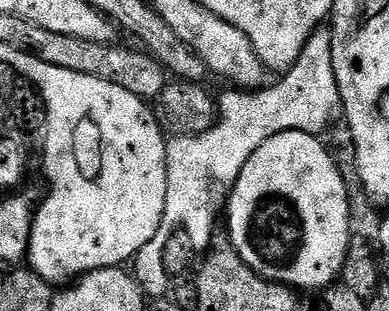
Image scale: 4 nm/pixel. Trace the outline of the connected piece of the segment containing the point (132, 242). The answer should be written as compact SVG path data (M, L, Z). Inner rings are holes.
M33 55L23 57L22 67L24 68L23 74L36 80L36 85L40 88L41 102L48 104L48 152L42 157L42 164L45 181L50 181L50 191L44 194L30 223L29 269L36 271L46 282L66 284L91 270L103 270L109 266L121 267L123 264L129 263L134 255L140 252L140 248L144 248L144 244L148 244L148 240L152 240L158 229L162 227L162 209L166 203L167 135L159 126L158 119L154 117L151 107L143 99L132 96L132 92L124 92L124 88L120 88L108 80L72 72L68 68L56 68L52 64L34 58Z

